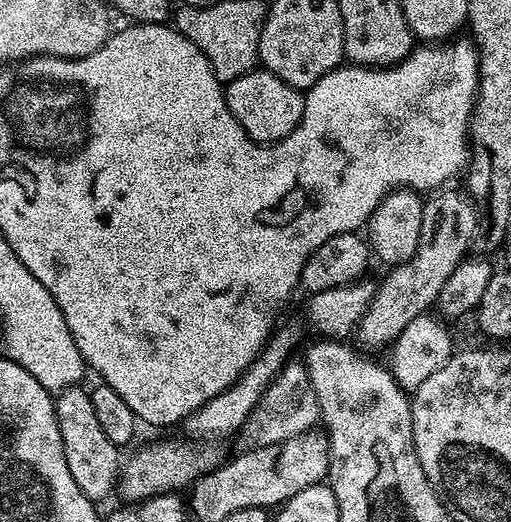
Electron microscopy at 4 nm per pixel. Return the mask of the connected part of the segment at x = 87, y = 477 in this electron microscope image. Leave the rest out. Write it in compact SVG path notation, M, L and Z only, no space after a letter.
M83 386L64 388L54 397L57 414L57 430L61 430L61 446L65 450L65 466L73 474L73 482L93 502L100 502L117 488L117 479L121 471L120 449L101 430L97 423L97 414L93 411L90 391Z

